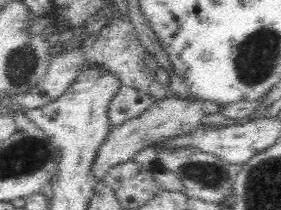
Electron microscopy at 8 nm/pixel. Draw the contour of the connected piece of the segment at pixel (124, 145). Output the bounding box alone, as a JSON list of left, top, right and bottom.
[90,95,220,182]

